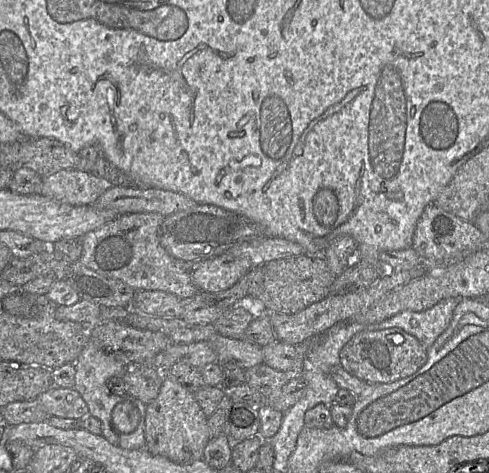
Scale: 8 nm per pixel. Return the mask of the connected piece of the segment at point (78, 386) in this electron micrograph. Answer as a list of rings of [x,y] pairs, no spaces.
[[[87,341],[75,362],[75,383],[74,389],[83,397],[86,402],[89,414],[101,422],[101,435],[111,444],[123,449],[141,449],[145,447],[145,413],[146,405],[130,394],[114,395],[108,387],[107,382],[116,375],[124,375],[128,365],[117,360],[115,357],[99,349],[91,341]]]

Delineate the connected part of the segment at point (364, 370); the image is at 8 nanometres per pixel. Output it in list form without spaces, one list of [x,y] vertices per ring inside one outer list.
[[[399,328],[365,329],[354,335],[340,351],[341,366],[371,385],[390,384],[415,374],[426,361],[426,350],[412,335]]]

